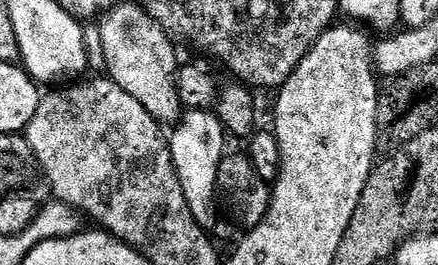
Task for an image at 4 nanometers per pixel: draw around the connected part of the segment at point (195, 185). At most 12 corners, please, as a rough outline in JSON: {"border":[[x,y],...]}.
{"border":[[189,109],[169,150],[187,206],[201,227],[220,217],[217,174],[226,128]]}

